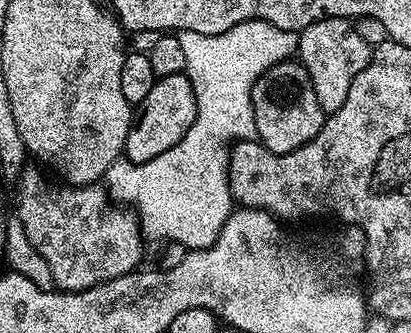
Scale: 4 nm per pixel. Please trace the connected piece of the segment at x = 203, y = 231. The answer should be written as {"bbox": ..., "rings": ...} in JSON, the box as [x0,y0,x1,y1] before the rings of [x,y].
{"bbox":[104,20,298,250],"rings":[[[248,20],[228,28],[228,32],[219,35],[205,35],[199,32],[177,31],[184,52],[185,74],[190,77],[192,88],[196,92],[196,120],[192,128],[168,152],[160,152],[156,160],[147,162],[128,162],[119,160],[108,168],[104,179],[111,199],[127,202],[136,211],[138,225],[147,239],[171,238],[174,242],[190,250],[205,250],[220,236],[224,224],[232,213],[232,195],[230,192],[230,172],[228,154],[218,146],[246,140],[254,134],[254,109],[252,108],[252,88],[256,80],[269,72],[273,66],[293,59],[298,48],[298,34],[293,30],[276,28],[264,20]]]}

